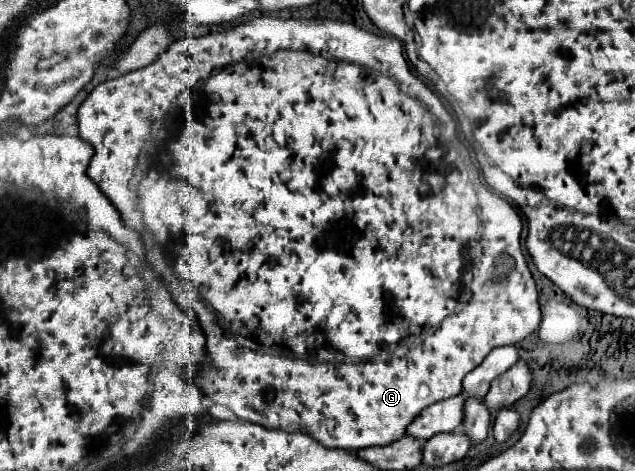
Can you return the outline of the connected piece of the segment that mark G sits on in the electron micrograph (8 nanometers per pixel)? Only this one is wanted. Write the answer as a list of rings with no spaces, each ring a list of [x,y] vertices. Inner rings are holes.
[[[261,16],[225,32],[207,34],[203,38],[177,40],[147,68],[123,74],[115,80],[101,82],[79,108],[77,114],[79,136],[95,148],[95,156],[91,158],[87,170],[89,178],[119,208],[127,226],[143,230],[141,210],[137,208],[137,192],[131,190],[129,182],[137,168],[141,146],[151,138],[151,124],[155,120],[161,120],[177,102],[177,98],[187,88],[195,86],[199,80],[203,80],[201,82],[203,104],[207,106],[209,102],[211,116],[181,116],[179,120],[181,126],[177,136],[169,138],[167,142],[173,168],[165,170],[161,168],[161,172],[155,172],[155,176],[151,172],[151,176],[145,178],[139,186],[139,202],[143,208],[143,220],[149,230],[165,226],[167,232],[175,238],[175,242],[181,242],[181,252],[175,260],[175,270],[185,282],[179,280],[179,276],[175,276],[175,270],[169,264],[153,264],[153,266],[167,280],[173,300],[183,310],[189,308],[197,314],[199,324],[207,336],[207,352],[213,364],[211,368],[199,372],[197,384],[211,402],[223,404],[229,410],[233,410],[235,416],[253,424],[261,424],[265,428],[281,428],[287,432],[305,430],[309,436],[313,436],[319,444],[327,448],[361,450],[369,446],[385,446],[399,440],[405,434],[407,424],[415,420],[415,416],[423,408],[439,400],[457,396],[461,392],[461,380],[465,378],[465,374],[477,368],[493,348],[517,344],[521,342],[521,338],[525,338],[539,326],[541,320],[539,294],[535,288],[535,280],[527,268],[527,260],[521,252],[521,240],[519,240],[523,226],[521,216],[506,199],[487,190],[479,182],[479,178],[471,174],[471,180],[477,188],[475,192],[473,184],[467,178],[467,172],[463,172],[461,159],[469,157],[467,153],[470,152],[459,136],[456,119],[449,109],[441,104],[441,99],[413,73],[404,56],[401,42],[393,36],[371,34],[349,22],[299,20],[299,18],[279,20]],[[465,269],[469,269],[467,273],[472,275],[472,281],[469,288],[464,284],[461,292],[459,286]],[[187,282],[193,286],[193,292],[187,290]],[[203,300],[225,320],[237,318],[239,322],[243,322],[245,334],[251,336],[261,346],[247,348],[239,344],[237,338],[233,338],[223,330],[217,314]]]

